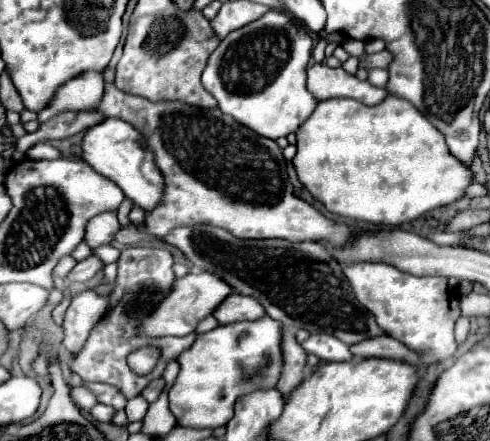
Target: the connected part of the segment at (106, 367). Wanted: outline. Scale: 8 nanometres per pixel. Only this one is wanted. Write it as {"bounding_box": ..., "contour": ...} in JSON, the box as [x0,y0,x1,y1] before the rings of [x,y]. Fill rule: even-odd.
{"bounding_box":[73,246,197,400],"contour":[[[145,246],[125,248],[121,252],[121,258],[117,260],[115,288],[109,294],[109,308],[107,308],[105,316],[99,320],[99,324],[91,330],[91,336],[89,336],[83,352],[73,360],[73,372],[79,374],[83,382],[111,384],[111,386],[119,388],[127,400],[131,400],[131,398],[139,396],[141,390],[151,380],[161,378],[167,362],[175,360],[185,348],[189,348],[193,344],[193,340],[197,338],[195,332],[189,336],[183,336],[183,338],[171,338],[171,336],[149,338],[149,336],[141,336],[137,332],[139,322],[145,320],[145,316],[149,316],[149,312],[153,312],[153,306],[157,306],[159,300],[163,300],[169,294],[169,286],[173,284],[173,280],[175,280],[175,274],[173,274],[171,252],[167,252],[163,248],[145,248]],[[141,346],[157,346],[163,352],[157,368],[147,376],[137,376],[127,366],[129,352],[133,352],[135,348],[141,348]]]}

